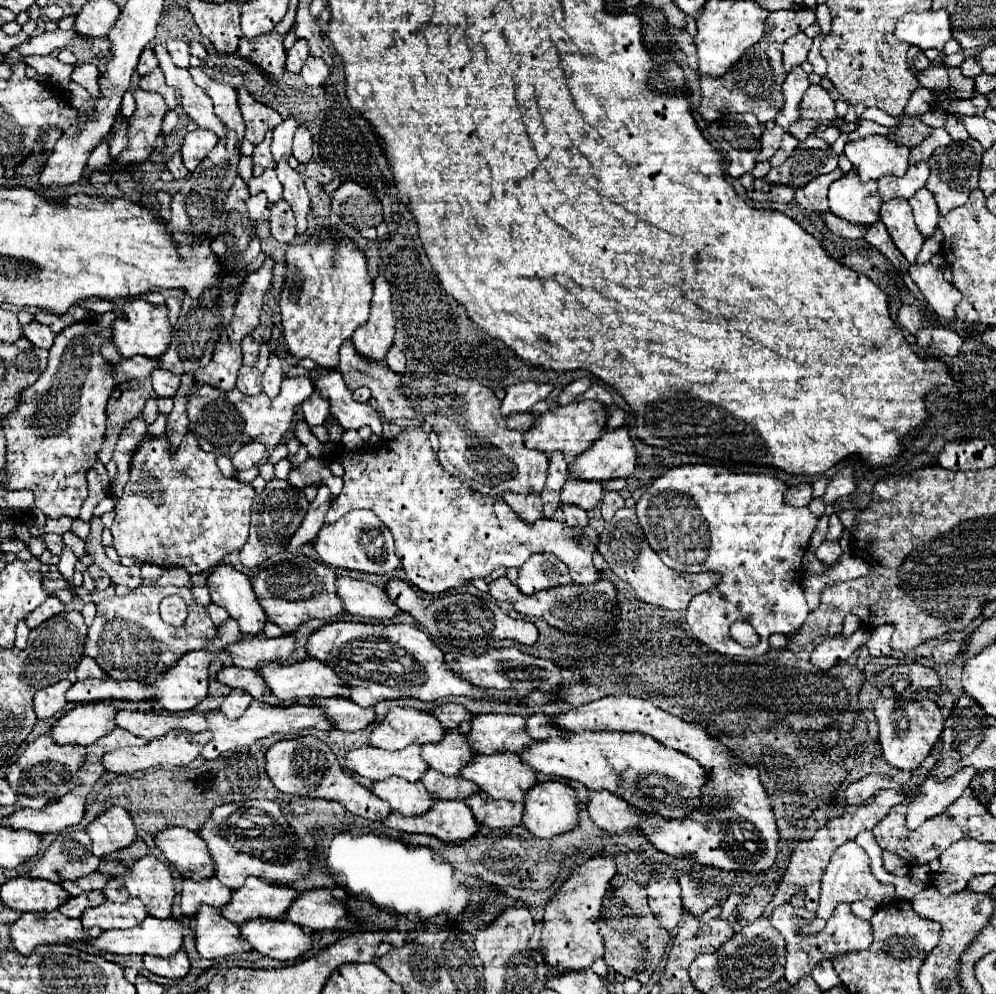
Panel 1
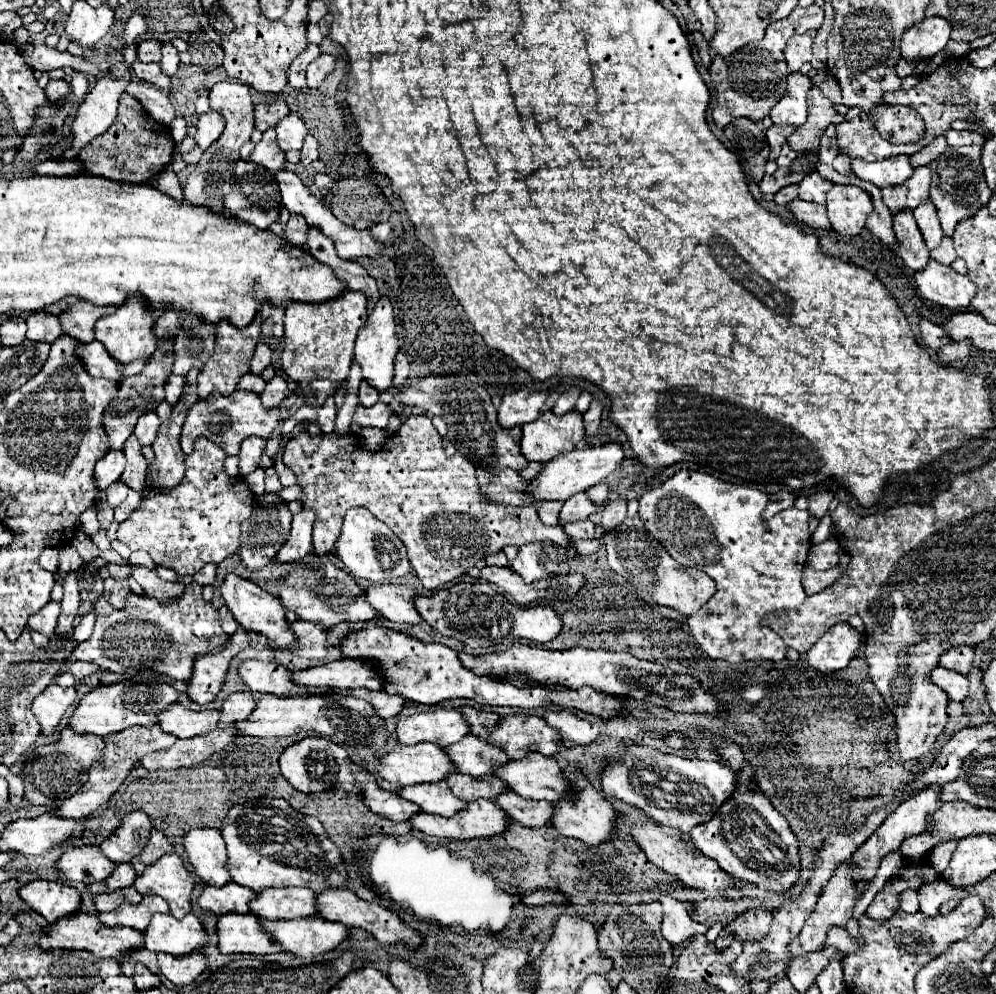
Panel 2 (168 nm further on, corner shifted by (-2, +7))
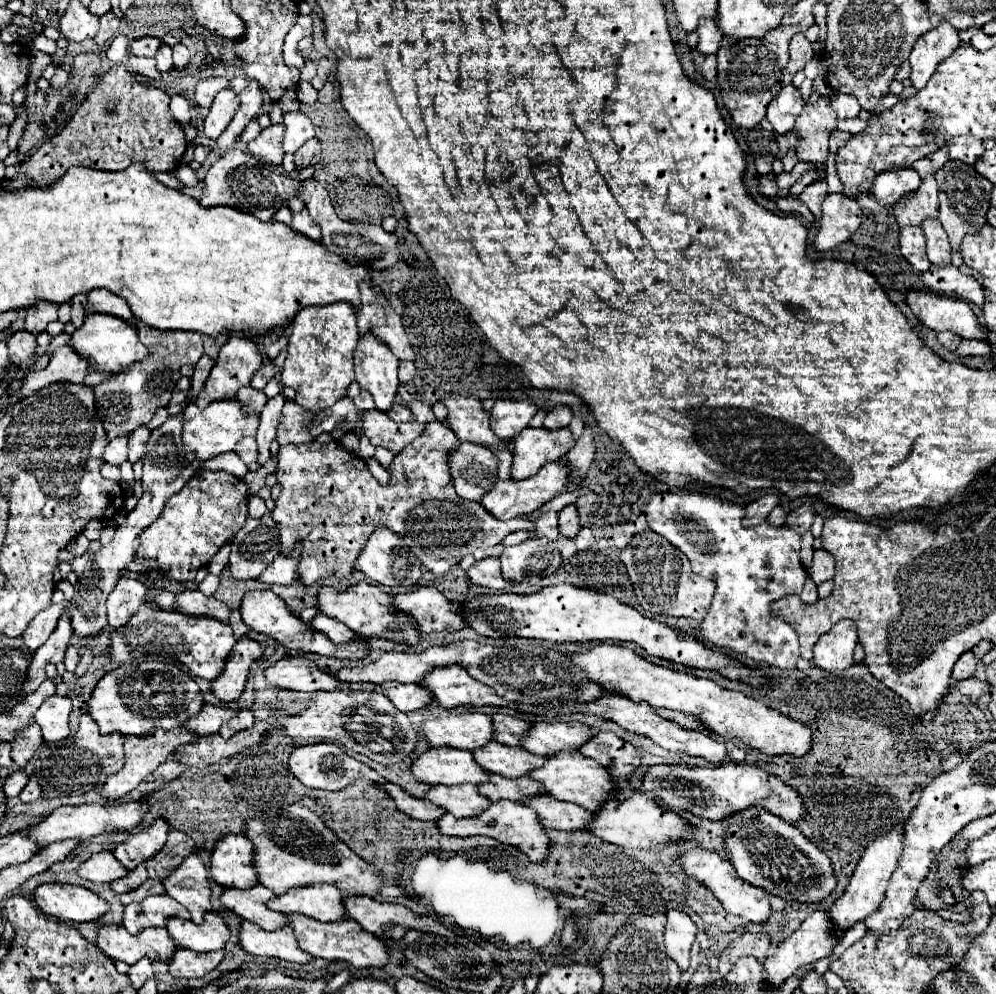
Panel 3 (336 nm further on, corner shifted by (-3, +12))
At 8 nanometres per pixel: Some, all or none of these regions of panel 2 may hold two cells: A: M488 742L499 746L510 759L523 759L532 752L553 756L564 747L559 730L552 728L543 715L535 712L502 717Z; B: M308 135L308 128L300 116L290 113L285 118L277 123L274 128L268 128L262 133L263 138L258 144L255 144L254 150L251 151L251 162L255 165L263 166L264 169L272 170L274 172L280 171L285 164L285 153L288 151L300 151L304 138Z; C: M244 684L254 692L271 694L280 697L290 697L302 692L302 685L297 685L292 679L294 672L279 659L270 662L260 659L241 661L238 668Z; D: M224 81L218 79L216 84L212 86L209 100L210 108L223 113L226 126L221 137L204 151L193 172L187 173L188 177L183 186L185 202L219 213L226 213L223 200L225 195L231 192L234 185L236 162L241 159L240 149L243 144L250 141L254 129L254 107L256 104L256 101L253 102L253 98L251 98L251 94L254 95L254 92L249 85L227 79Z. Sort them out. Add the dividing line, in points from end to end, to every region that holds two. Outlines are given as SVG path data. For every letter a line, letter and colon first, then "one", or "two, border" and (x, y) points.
A: one
B: two, border (274, 127), (276, 142), (284, 153)
C: one
D: one

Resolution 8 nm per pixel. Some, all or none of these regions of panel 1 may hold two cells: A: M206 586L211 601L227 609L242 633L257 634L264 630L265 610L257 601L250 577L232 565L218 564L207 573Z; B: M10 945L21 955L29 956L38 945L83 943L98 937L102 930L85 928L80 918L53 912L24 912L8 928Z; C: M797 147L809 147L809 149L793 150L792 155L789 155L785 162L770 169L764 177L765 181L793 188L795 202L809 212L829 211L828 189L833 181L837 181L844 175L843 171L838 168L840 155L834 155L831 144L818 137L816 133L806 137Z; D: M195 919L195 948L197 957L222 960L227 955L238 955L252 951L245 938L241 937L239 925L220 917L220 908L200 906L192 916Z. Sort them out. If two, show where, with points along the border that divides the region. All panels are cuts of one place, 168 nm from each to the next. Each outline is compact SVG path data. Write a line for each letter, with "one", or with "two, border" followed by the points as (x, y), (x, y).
A: one
B: one
C: two, border (837, 168), (816, 176), (794, 190)
D: one

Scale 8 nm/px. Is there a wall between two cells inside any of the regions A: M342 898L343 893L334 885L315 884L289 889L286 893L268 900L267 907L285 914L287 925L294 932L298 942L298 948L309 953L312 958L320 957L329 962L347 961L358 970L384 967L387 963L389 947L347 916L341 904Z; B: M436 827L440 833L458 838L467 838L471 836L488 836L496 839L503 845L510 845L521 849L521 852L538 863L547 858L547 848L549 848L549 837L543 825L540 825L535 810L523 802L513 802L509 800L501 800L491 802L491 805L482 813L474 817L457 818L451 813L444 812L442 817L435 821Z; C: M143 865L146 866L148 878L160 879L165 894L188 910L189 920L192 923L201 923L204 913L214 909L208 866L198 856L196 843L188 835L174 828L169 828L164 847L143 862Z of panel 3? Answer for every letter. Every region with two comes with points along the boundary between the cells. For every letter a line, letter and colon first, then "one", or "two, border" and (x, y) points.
A: two, border (285, 914), (297, 912), (323, 921), (339, 920), (346, 916)
B: one
C: two, border (196, 852), (189, 853), (167, 876), (160, 879)

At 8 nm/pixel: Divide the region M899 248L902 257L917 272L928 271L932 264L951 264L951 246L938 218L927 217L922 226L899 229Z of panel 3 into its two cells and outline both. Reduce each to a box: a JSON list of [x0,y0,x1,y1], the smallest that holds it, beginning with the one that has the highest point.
[[921,217,951,266],[899,226,933,271]]

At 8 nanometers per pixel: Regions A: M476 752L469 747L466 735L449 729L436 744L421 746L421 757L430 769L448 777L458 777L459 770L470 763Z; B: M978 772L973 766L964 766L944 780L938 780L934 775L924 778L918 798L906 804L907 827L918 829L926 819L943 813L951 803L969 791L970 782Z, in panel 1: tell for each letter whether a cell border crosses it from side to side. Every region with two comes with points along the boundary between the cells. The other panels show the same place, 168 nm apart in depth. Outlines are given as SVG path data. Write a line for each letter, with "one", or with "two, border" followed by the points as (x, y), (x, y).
A: one
B: one

